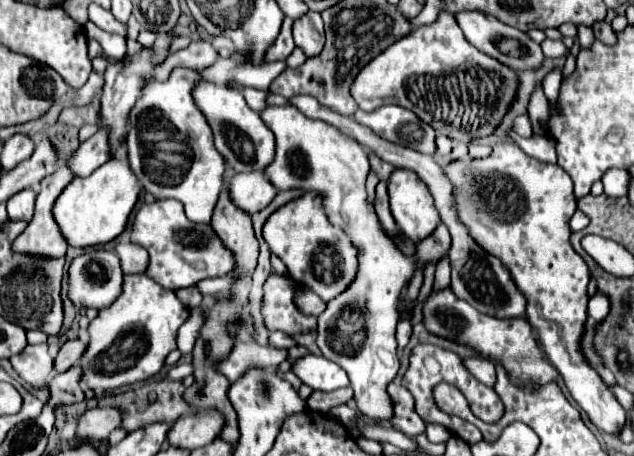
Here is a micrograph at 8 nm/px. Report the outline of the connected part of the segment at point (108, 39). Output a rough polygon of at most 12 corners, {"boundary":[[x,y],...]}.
{"boundary":[[86,22],[88,38],[100,42],[110,58],[126,54],[126,38],[106,34],[92,22]]}

